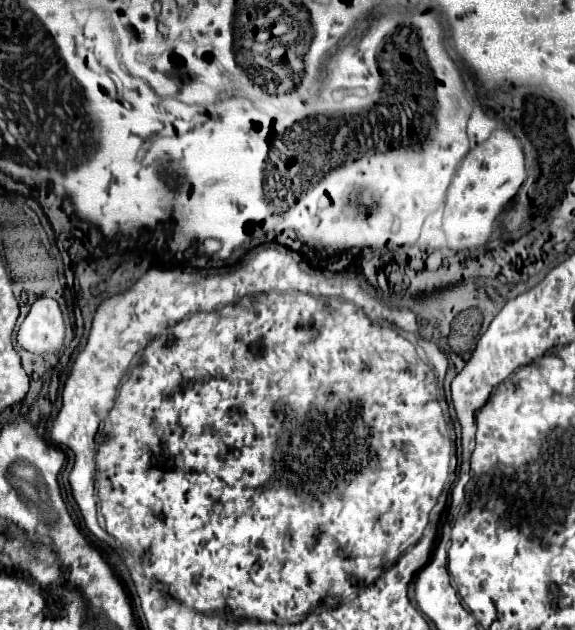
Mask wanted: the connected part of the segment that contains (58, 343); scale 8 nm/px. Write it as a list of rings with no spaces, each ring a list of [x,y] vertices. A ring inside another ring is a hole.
[[[38,298],[24,318],[16,342],[42,358],[58,356],[64,346],[64,318],[54,298]]]

